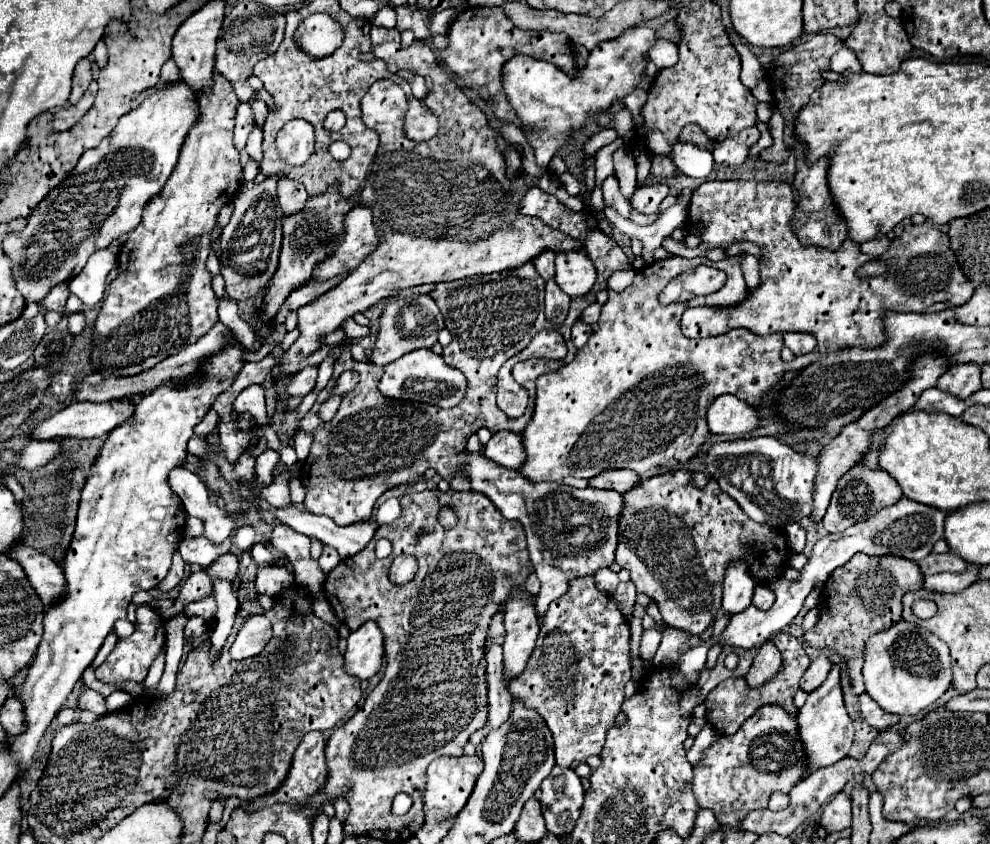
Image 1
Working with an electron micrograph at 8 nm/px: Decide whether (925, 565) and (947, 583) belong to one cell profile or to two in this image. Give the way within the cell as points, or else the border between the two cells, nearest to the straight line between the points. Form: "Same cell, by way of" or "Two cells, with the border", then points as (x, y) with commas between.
Two cells, with the border (924, 576), (930, 576), (933, 574), (940, 573), (962, 574), (967, 569), (968, 564)

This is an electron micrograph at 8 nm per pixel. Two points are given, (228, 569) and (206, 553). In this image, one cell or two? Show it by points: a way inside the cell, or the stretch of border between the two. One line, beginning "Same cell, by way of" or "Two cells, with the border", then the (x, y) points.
Two cells, with the border (205, 569), (219, 556), (230, 552)

